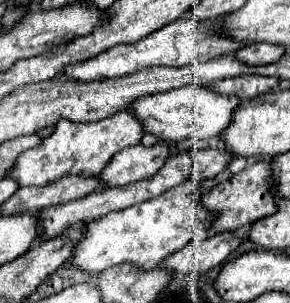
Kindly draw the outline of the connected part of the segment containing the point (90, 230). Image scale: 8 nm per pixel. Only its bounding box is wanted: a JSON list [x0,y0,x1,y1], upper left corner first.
[72,180,212,274]

